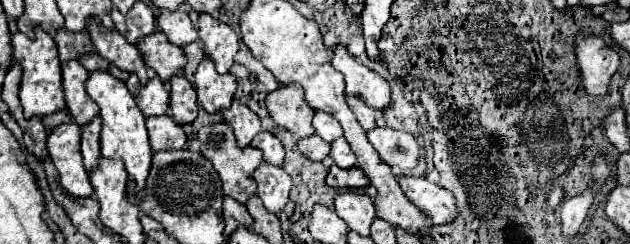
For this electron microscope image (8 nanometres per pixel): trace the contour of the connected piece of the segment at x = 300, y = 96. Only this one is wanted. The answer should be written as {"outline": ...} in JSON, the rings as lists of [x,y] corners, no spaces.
{"outline":[[[278,85],[276,91],[266,95],[266,107],[270,117],[298,139],[314,133],[312,115],[314,111],[304,101],[304,93],[300,85]]]}

